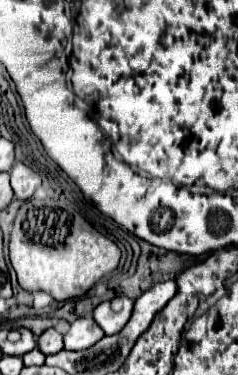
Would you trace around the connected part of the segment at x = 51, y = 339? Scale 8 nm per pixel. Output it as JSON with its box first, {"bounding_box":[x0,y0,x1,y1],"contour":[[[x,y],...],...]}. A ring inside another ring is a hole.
{"bounding_box":[37,328,63,354],"contour":[[[49,328],[49,330],[45,330],[39,338],[37,338],[37,348],[43,352],[43,354],[57,354],[57,352],[61,352],[63,350],[63,336],[57,332],[57,330],[53,330],[53,328]]]}

